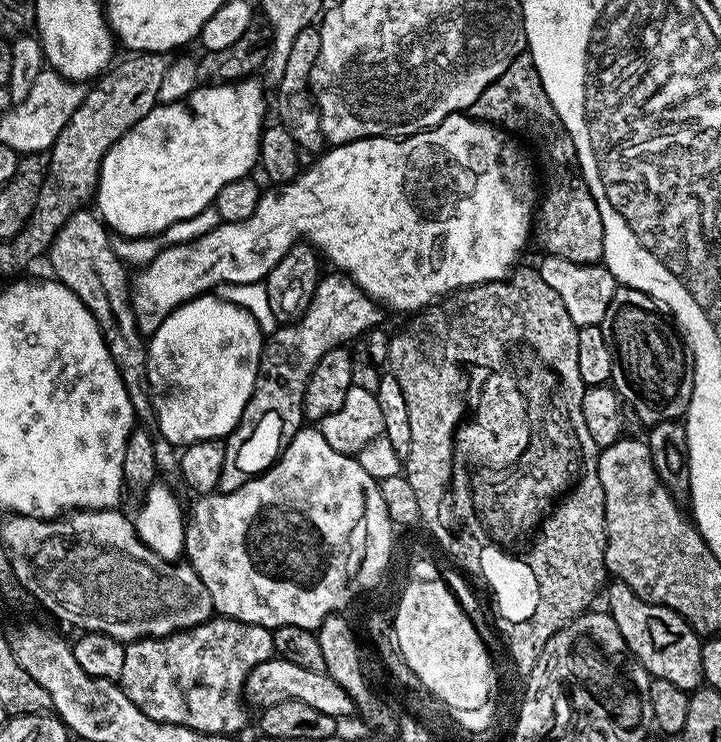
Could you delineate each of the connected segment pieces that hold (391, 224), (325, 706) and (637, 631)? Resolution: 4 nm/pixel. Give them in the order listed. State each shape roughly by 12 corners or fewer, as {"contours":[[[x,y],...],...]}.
{"contours":[[[467,114],[329,147],[130,280],[140,335],[298,242],[394,311],[508,280],[538,176]],[[279,658],[250,670],[247,703],[307,702],[343,718],[357,711],[327,672]],[[607,585],[606,610],[649,676],[704,684],[701,637],[677,612]]]}

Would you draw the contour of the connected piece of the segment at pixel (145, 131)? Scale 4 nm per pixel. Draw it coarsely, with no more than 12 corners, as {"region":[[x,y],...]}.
{"region":[[265,85],[197,86],[106,150],[94,208],[159,237],[249,175]]}

